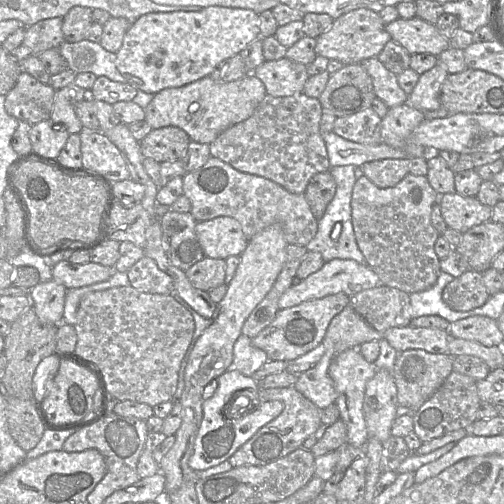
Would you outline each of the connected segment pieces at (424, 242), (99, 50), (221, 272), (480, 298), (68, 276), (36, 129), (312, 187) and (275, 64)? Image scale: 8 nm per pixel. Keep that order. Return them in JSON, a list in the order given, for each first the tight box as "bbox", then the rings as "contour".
[{"bbox":[351,173,442,294],"contour":[[[408,173],[391,188],[378,188],[364,175],[357,177],[351,198],[354,235],[366,265],[379,276],[383,285],[411,294],[425,291],[437,282],[442,270],[434,246],[440,234],[431,224],[431,212],[439,197],[426,176]]]},{"bbox":[58,39,125,83],"contour":[[[84,39],[76,43],[63,42],[58,51],[66,62],[67,69],[76,75],[92,73],[96,77],[125,83],[124,77],[116,67],[116,54],[106,51],[99,43]]]},{"bbox":[185,256,226,291],"contour":[[[205,256],[186,270],[185,274],[194,287],[209,291],[225,284],[226,261]]]},{"bbox":[442,270,489,312],"contour":[[[467,270],[448,283],[442,292],[444,303],[453,311],[465,312],[484,305],[489,299],[482,273]]]},{"bbox":[51,260,116,288],"contour":[[[63,260],[54,264],[51,271],[52,279],[66,288],[80,288],[110,279],[116,269],[94,262],[74,264]]]},{"bbox":[29,119,70,157],"contour":[[[50,119],[33,124],[29,133],[32,150],[48,157],[58,157],[70,133]]]},{"bbox":[304,171,336,220],"contour":[[[329,171],[314,175],[304,192],[313,215],[319,220],[336,193],[336,182]]]},{"bbox":[251,57,310,97],"contour":[[[286,57],[276,61],[265,61],[251,74],[261,80],[266,93],[273,97],[301,94],[310,77],[305,65]]]}]

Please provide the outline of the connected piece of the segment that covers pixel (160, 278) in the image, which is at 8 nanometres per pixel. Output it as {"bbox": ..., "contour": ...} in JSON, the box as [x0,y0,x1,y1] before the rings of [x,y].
{"bbox":[128,255,174,294],"contour":[[[147,255],[139,259],[128,271],[130,286],[151,294],[174,294],[172,277],[162,271],[157,263]]]}

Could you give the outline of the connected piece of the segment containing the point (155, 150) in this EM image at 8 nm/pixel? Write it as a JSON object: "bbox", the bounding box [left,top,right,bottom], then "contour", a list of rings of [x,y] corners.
{"bbox":[140,126,192,163],"contour":[[[176,126],[153,128],[140,141],[144,158],[151,158],[159,163],[181,160],[192,142],[189,135]]]}

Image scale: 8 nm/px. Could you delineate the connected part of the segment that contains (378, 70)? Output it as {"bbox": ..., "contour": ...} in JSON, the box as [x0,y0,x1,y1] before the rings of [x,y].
{"bbox":[358,58,408,108],"contour":[[[376,58],[358,64],[363,64],[369,75],[376,98],[389,108],[406,103],[408,95],[400,88],[397,75],[388,71]]]}

